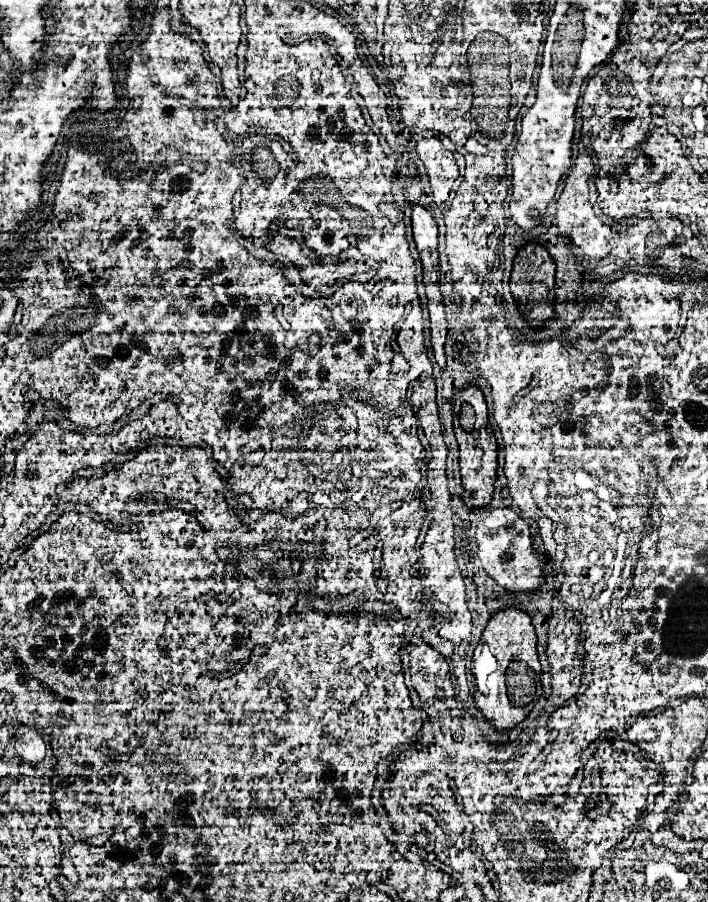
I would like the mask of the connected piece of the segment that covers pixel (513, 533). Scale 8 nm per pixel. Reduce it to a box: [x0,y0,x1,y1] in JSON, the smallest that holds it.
[471,505,543,597]

